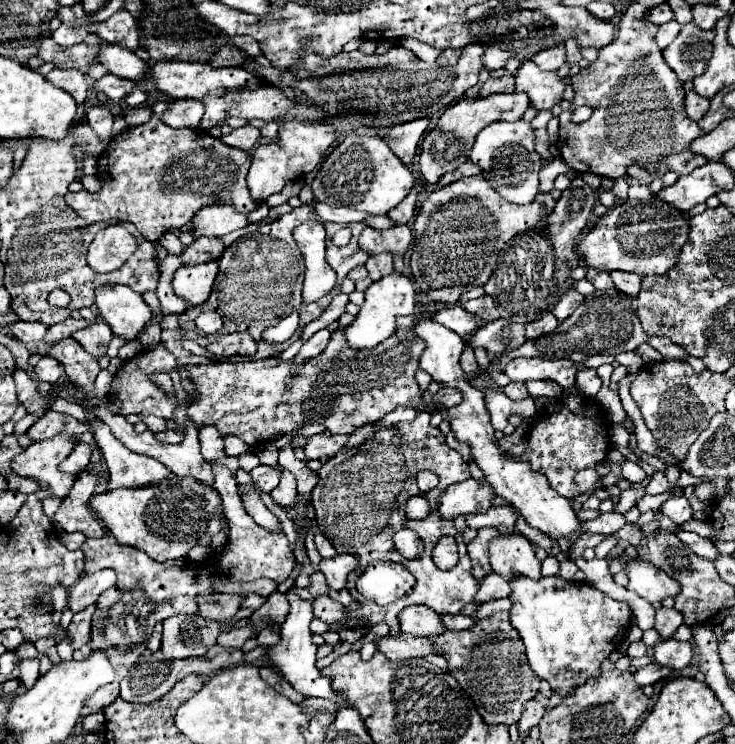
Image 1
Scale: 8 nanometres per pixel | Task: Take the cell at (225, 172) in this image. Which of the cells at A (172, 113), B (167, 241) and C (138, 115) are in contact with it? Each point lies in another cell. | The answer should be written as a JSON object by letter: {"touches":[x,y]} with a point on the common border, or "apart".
{"A":{"touches":[176,128]},"B":{"touches":[166,232]},"C":{"touches":[142,123]}}

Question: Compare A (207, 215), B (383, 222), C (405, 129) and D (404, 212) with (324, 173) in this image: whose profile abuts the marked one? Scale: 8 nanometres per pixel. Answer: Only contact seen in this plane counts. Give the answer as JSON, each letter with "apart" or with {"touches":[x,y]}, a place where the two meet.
{"A":"apart","B":{"touches":[376,215]},"C":{"touches":[394,154]},"D":{"touches":[402,200]}}

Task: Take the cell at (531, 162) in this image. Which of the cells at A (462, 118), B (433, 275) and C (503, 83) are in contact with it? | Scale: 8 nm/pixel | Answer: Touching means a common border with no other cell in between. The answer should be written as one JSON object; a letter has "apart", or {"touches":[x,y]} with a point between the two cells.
{"A":{"touches":[487,126]},"B":{"touches":[500,195]},"C":"apart"}

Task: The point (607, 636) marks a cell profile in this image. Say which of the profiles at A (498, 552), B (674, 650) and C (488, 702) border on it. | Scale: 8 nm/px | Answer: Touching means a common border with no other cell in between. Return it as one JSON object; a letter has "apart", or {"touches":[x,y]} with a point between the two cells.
{"A":{"touches":[526,577]},"B":"apart","C":{"touches":[524,646]}}

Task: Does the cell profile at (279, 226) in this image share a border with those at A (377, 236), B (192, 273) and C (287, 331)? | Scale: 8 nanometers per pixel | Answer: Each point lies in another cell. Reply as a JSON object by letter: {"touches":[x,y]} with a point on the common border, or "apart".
{"A":{"touches":[359,245]},"B":{"touches":[211,288]},"C":{"touches":[279,320]}}

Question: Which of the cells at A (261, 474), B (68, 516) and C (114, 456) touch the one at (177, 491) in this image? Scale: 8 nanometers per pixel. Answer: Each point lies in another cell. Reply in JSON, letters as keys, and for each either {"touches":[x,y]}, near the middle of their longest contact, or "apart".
{"A":"apart","B":{"touches":[94,512]},"C":{"touches":[139,487]}}

